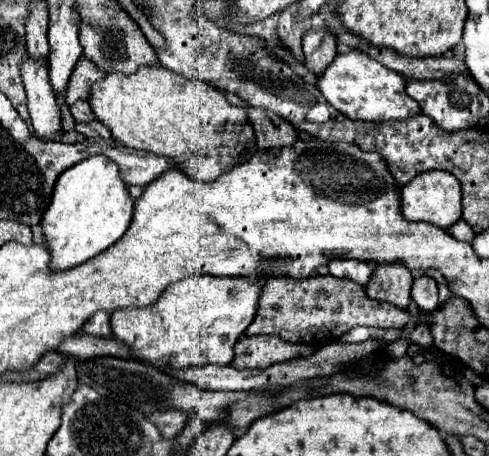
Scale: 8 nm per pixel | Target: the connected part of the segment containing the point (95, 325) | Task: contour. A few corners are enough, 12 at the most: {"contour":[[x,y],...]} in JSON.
{"contour":[[96,312],[82,330],[90,336],[108,338],[110,314]]}

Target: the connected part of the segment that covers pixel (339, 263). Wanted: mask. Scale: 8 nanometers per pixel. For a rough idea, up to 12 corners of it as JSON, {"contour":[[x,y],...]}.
{"contour":[[330,260],[336,278],[350,278],[362,286],[374,268],[360,260]]}

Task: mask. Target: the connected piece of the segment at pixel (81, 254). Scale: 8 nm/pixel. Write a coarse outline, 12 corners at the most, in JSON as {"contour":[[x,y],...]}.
{"contour":[[112,160],[56,180],[40,220],[50,270],[118,242],[134,198]]}

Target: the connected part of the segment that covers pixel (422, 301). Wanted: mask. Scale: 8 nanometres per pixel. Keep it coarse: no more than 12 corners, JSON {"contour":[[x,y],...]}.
{"contour":[[430,276],[412,284],[412,300],[422,312],[438,308],[438,286]]}

